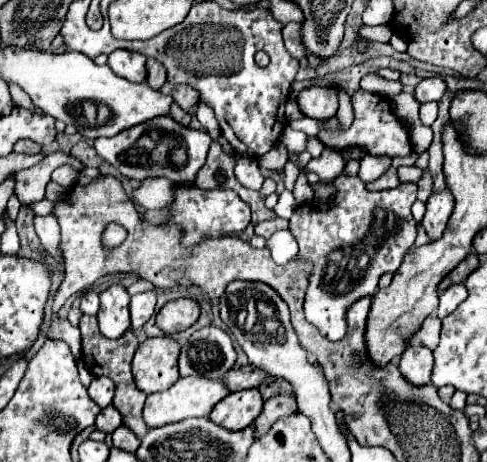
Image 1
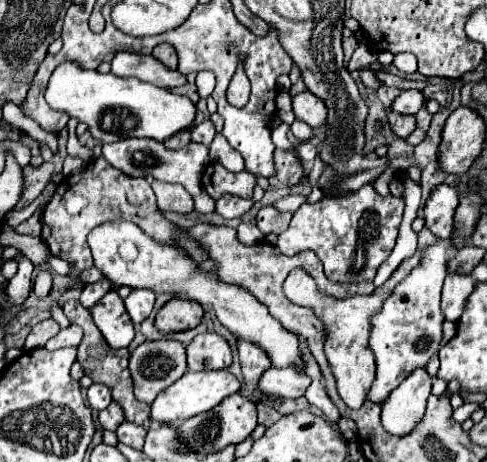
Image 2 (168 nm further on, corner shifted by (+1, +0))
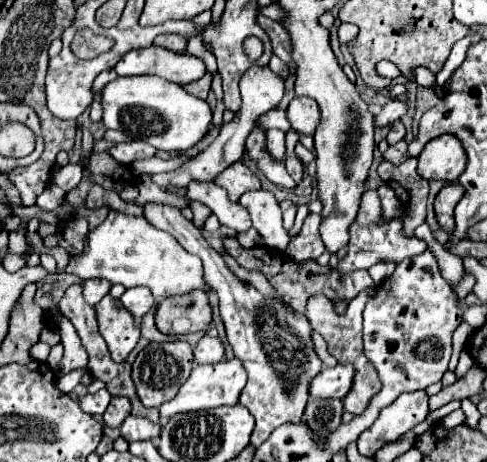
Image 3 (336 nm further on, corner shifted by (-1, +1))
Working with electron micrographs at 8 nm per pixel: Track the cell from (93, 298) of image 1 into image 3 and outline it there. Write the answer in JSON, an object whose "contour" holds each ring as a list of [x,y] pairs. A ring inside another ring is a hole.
{"contour":[[[89,279],[83,283],[83,297],[89,305],[97,305],[111,289],[111,283],[105,279]]]}

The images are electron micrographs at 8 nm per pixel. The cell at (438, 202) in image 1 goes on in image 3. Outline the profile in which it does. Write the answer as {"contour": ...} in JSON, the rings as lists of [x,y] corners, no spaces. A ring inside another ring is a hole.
{"contour":[[[447,183],[435,197],[435,215],[445,233],[453,233],[455,221],[453,221],[453,209],[461,201],[465,189],[459,183]]]}

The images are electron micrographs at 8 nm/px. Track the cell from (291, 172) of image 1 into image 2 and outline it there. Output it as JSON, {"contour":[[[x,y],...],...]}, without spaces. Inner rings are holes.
{"contour":[[[289,195],[278,201],[275,201],[273,206],[280,212],[291,212],[292,214],[304,204],[307,200],[306,196]]]}

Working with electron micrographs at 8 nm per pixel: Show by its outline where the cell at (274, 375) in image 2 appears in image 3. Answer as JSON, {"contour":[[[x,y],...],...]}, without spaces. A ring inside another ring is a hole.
{"contour":[[[349,365],[323,367],[309,383],[309,397],[343,399],[343,395],[347,395],[347,391],[349,391],[351,383],[353,383],[353,367],[349,367]]]}

